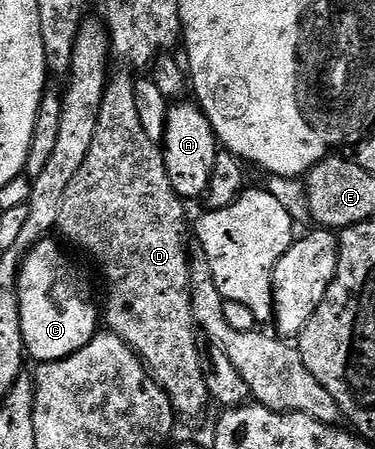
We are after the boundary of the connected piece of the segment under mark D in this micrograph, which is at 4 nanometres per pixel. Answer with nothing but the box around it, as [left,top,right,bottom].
[57,70,209,419]

